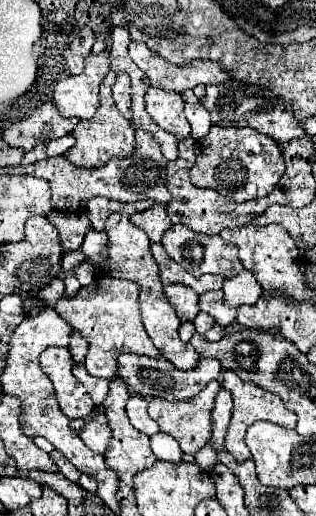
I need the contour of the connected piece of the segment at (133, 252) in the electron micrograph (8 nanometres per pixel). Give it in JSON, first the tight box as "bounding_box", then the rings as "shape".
{"bounding_box":[101,214,199,370],"shape":[[[111,214],[105,222],[105,232],[109,236],[109,242],[107,242],[107,262],[105,262],[105,268],[101,270],[101,274],[111,276],[111,278],[133,280],[139,284],[139,310],[143,316],[145,330],[151,336],[153,344],[157,346],[161,356],[165,360],[169,360],[171,364],[175,364],[177,368],[181,368],[181,370],[193,368],[199,360],[199,354],[193,350],[191,344],[181,342],[181,338],[177,334],[179,318],[177,318],[173,306],[169,304],[169,300],[165,300],[165,296],[163,296],[163,284],[159,282],[159,270],[149,252],[147,234],[141,232],[137,226],[133,226],[129,222],[129,218],[123,214]]]}

